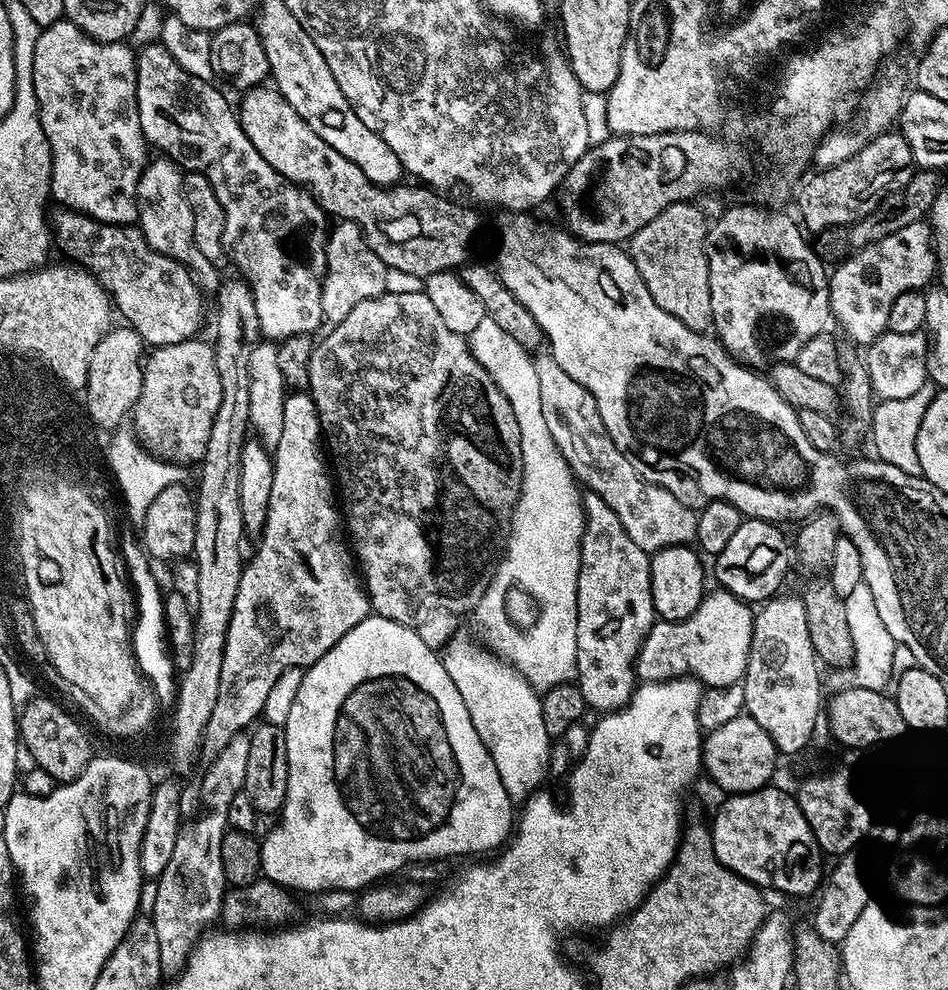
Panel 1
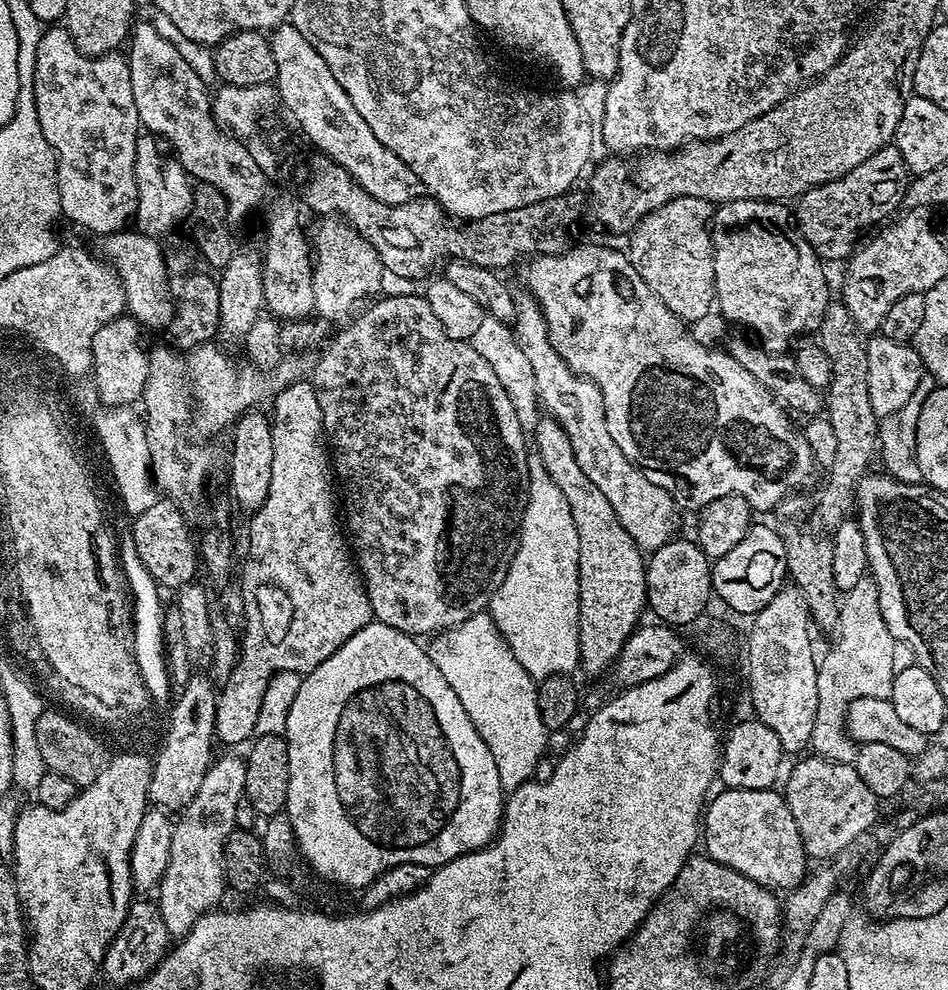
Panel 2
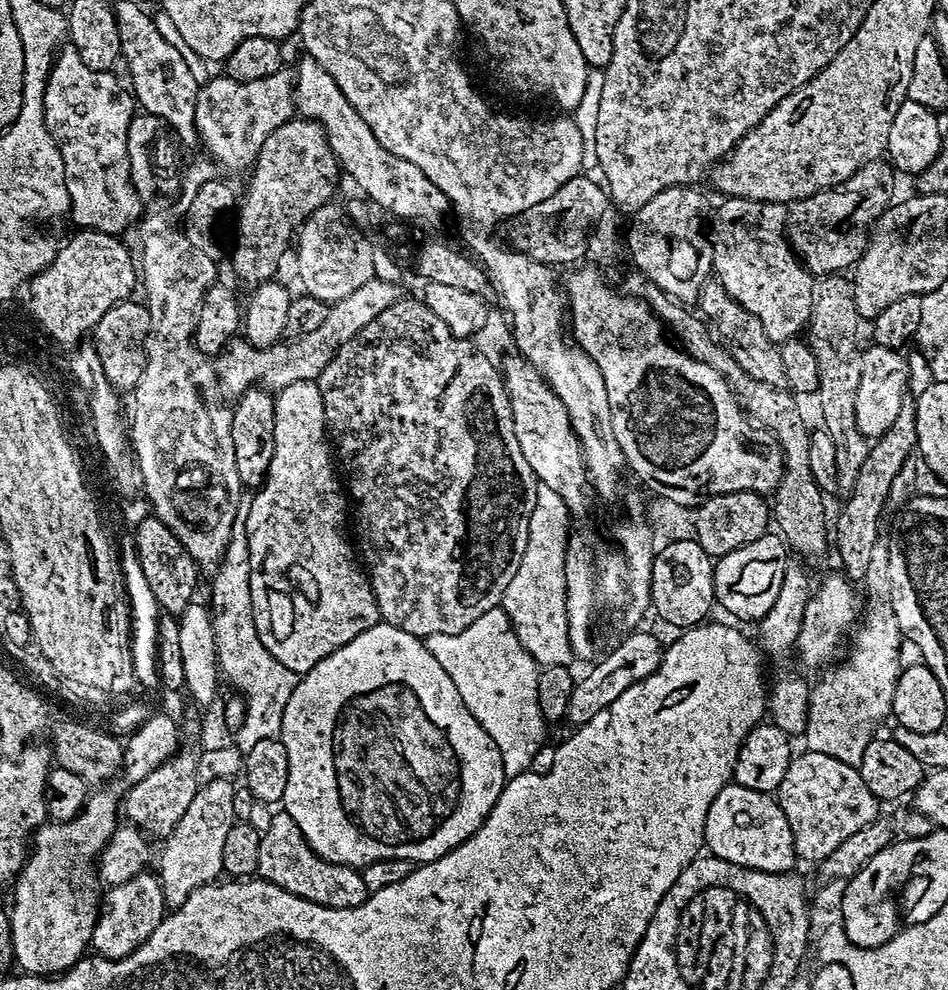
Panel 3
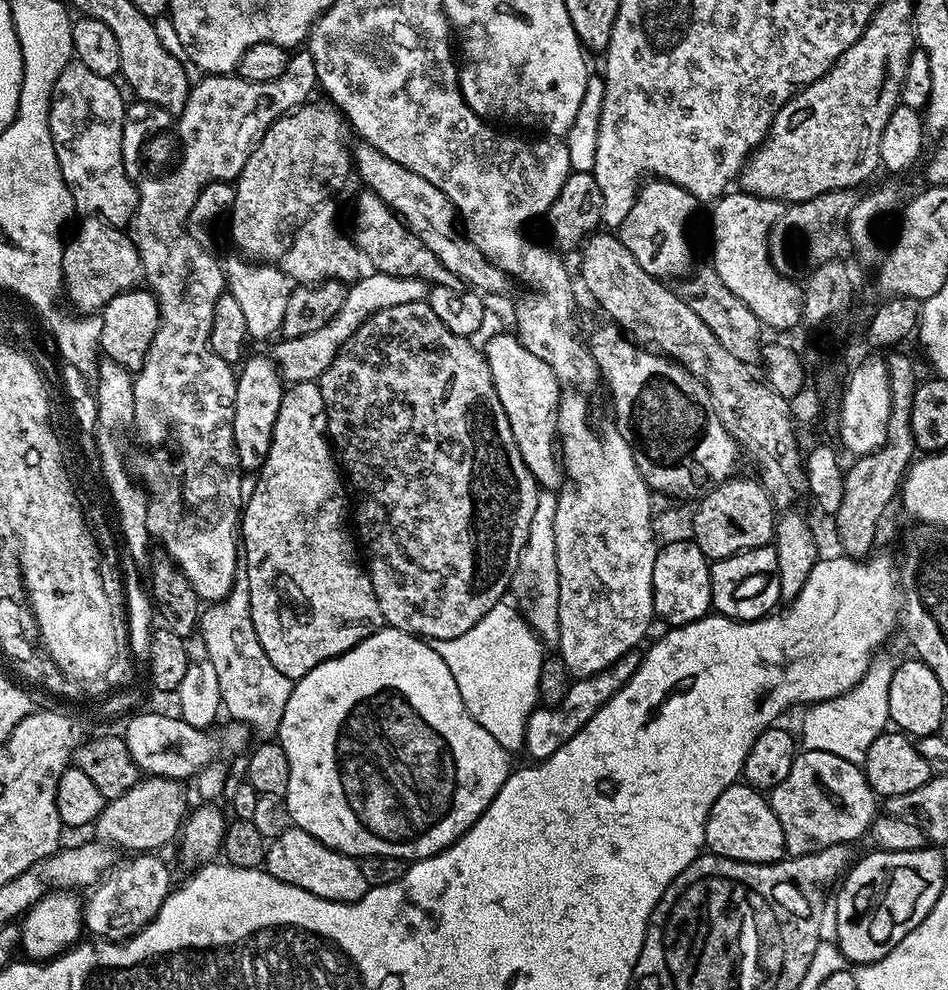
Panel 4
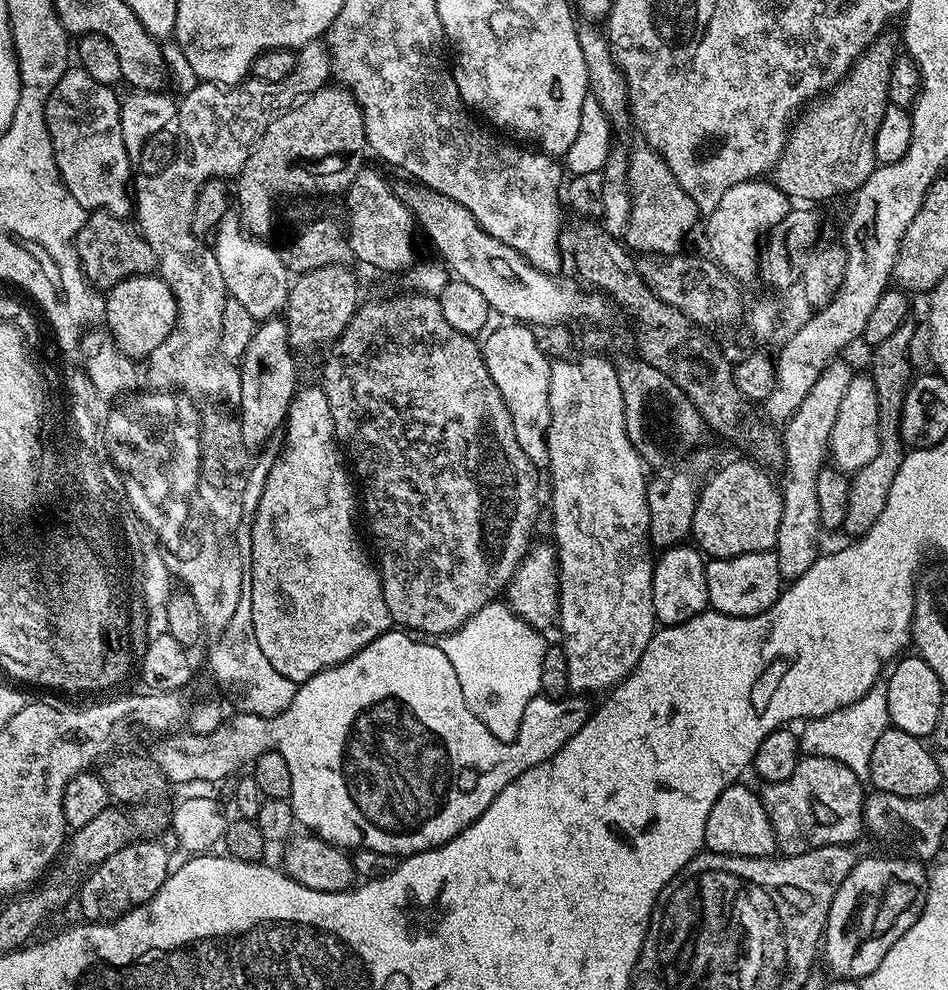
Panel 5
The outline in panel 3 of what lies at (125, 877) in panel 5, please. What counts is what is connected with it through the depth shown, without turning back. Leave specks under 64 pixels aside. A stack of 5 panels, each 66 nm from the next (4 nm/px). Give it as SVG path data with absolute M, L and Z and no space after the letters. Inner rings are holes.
M145 870L130 881L124 881L113 887L106 896L106 907L101 911L100 919L96 922L95 943L100 943L99 955L109 960L121 960L138 950L154 930L164 921L166 905L164 891L160 885L159 875Z

